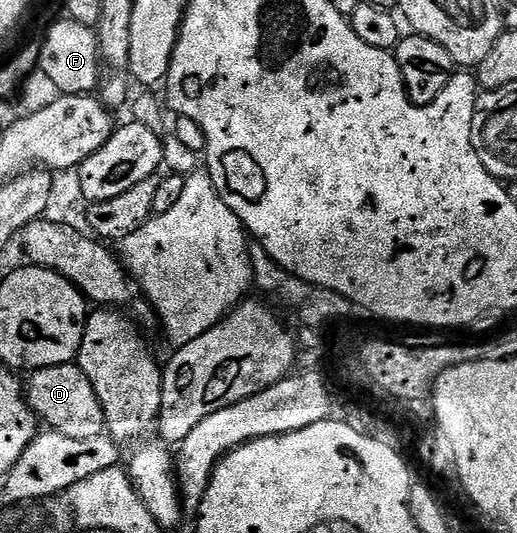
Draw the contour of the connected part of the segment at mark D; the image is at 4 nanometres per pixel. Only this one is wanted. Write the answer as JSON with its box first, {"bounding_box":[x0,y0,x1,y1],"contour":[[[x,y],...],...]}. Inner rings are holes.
{"bounding_box":[27,363,105,438],"contour":[[[76,363],[36,369],[27,380],[30,410],[46,429],[67,434],[67,438],[95,438],[105,432],[103,406],[95,394],[95,386],[87,382],[87,374]]]}

